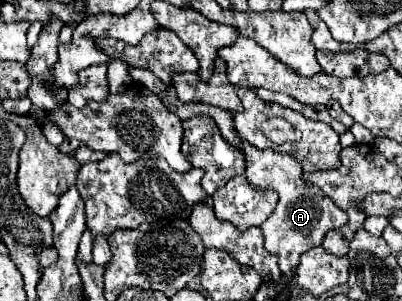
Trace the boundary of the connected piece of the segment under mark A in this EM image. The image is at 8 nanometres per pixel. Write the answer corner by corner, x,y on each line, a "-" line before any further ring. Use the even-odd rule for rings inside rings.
241,139
241,147
247,161
249,183
259,189
277,191
279,195
279,203
271,217
261,225
261,231
265,237
265,249
279,257
281,273
291,275
299,265
299,255
303,255
311,247
321,245
321,239
329,229
347,223
347,215
339,211
339,207
331,199
327,199
323,191
313,185
305,185
301,165
293,159
293,155
275,153
271,149
257,149
245,139

